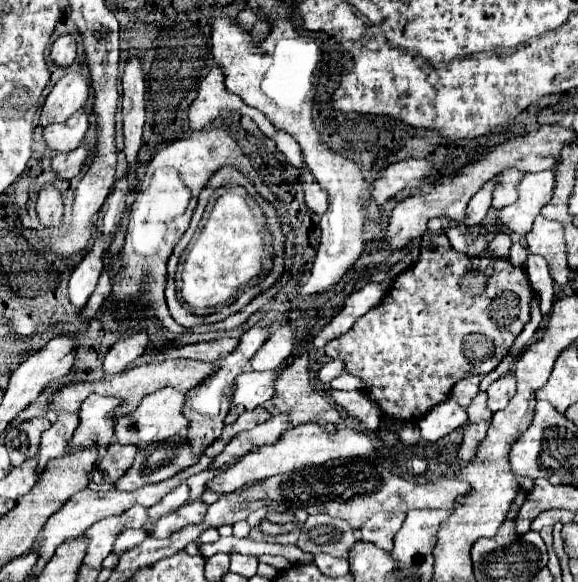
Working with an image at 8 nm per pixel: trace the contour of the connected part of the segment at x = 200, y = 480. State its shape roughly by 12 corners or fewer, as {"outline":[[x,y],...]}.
{"outline":[[206,469],[198,475],[188,477],[190,499],[196,499],[204,493],[204,485],[224,471],[222,469]]}

